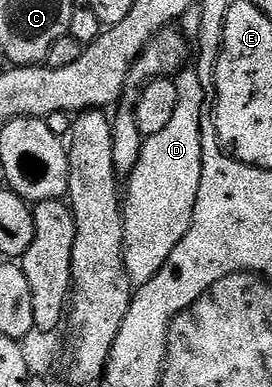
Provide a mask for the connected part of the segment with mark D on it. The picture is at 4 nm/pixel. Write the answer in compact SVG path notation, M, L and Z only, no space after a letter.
M187 67L174 78L177 87L177 107L173 110L172 121L157 131L157 135L146 138L141 147L137 167L125 181L123 203L123 258L125 271L132 286L138 287L149 283L165 259L173 255L173 247L185 239L185 231L193 223L193 207L197 203L197 187L201 187L201 111L205 103L205 91L201 91L201 79L194 68Z

